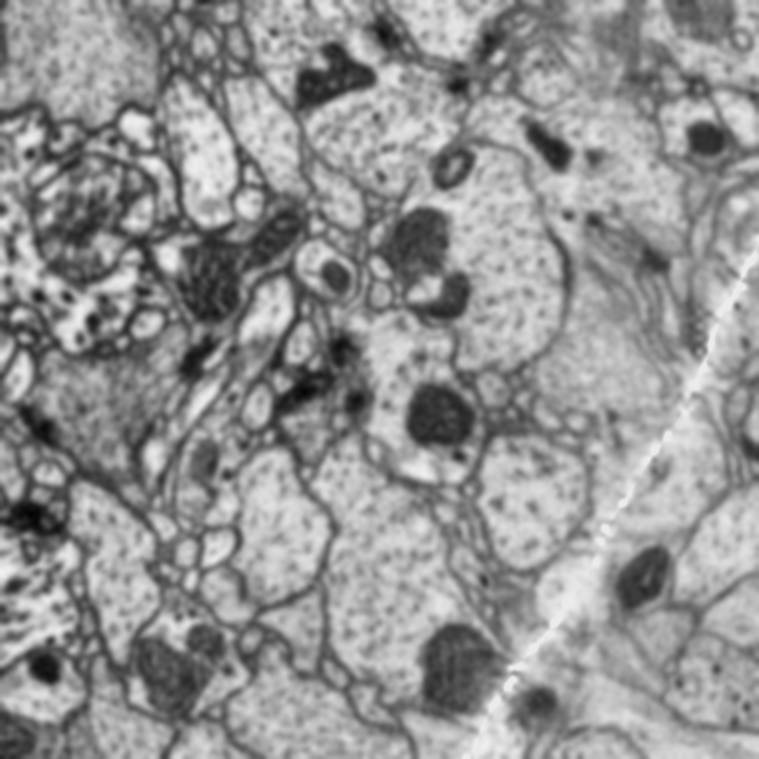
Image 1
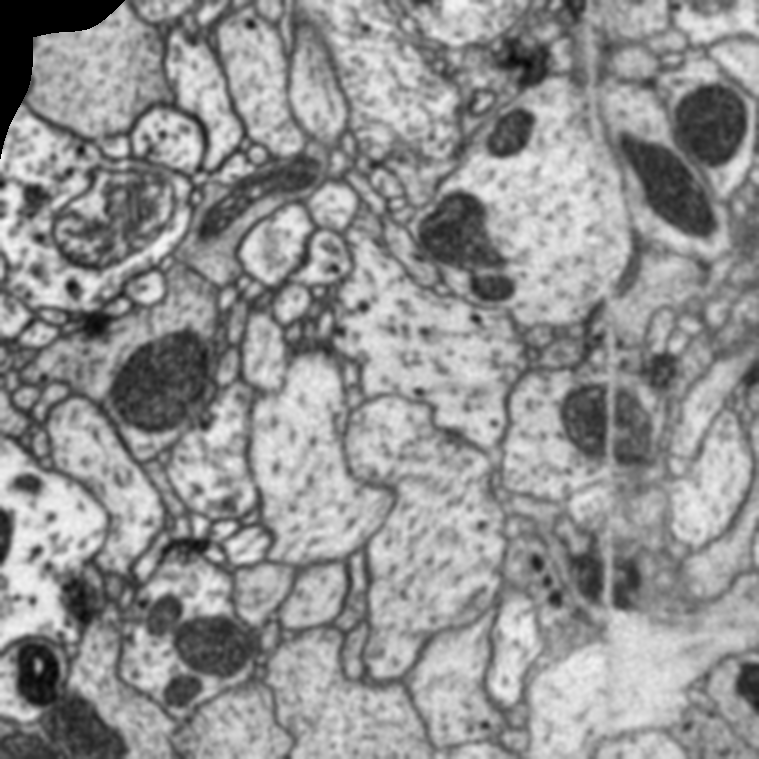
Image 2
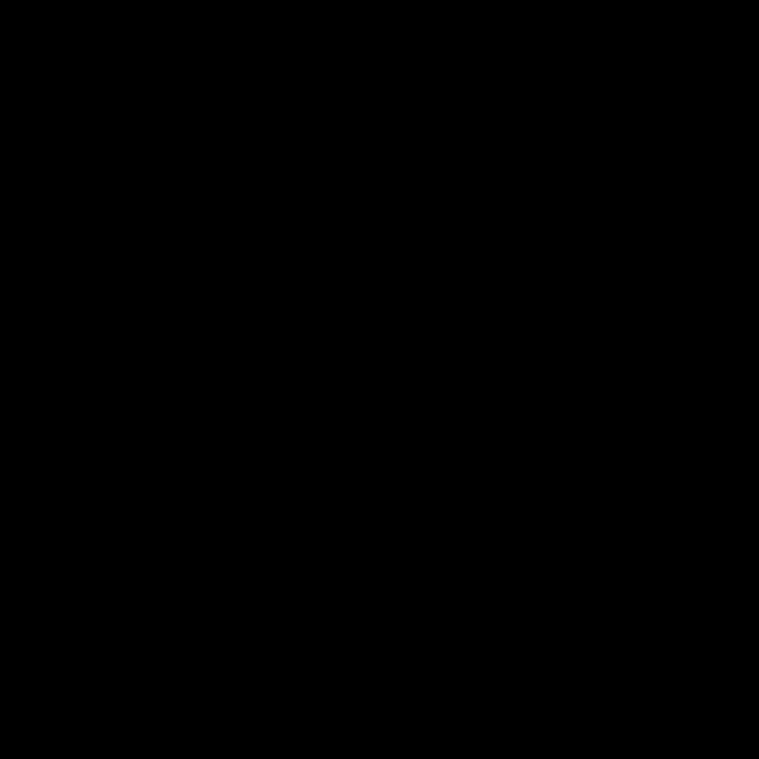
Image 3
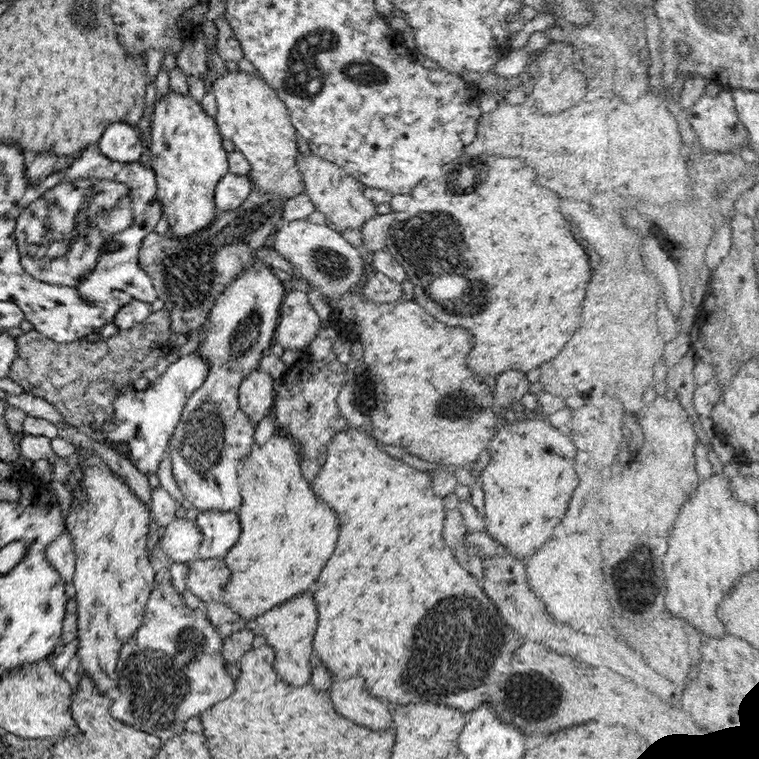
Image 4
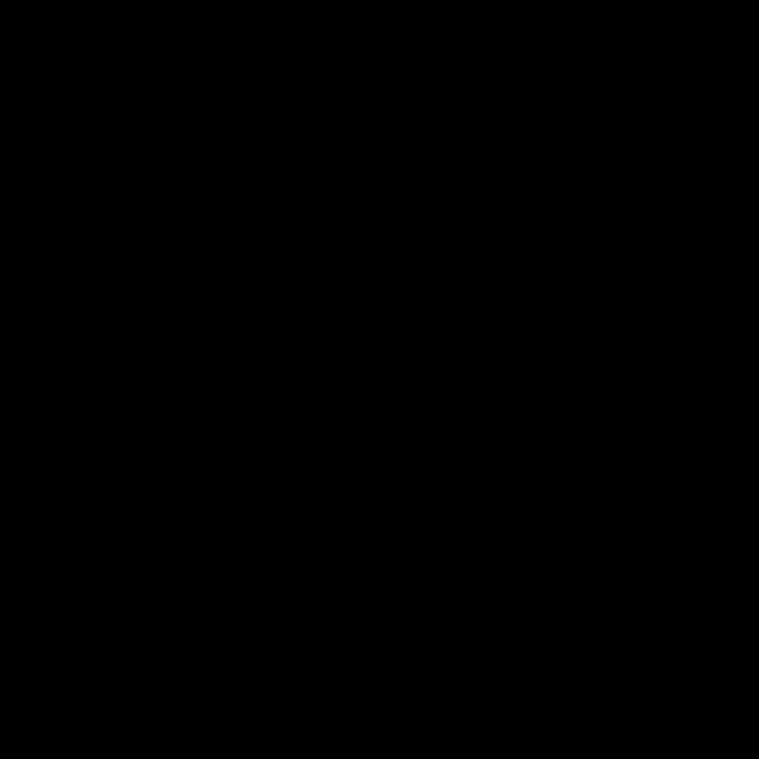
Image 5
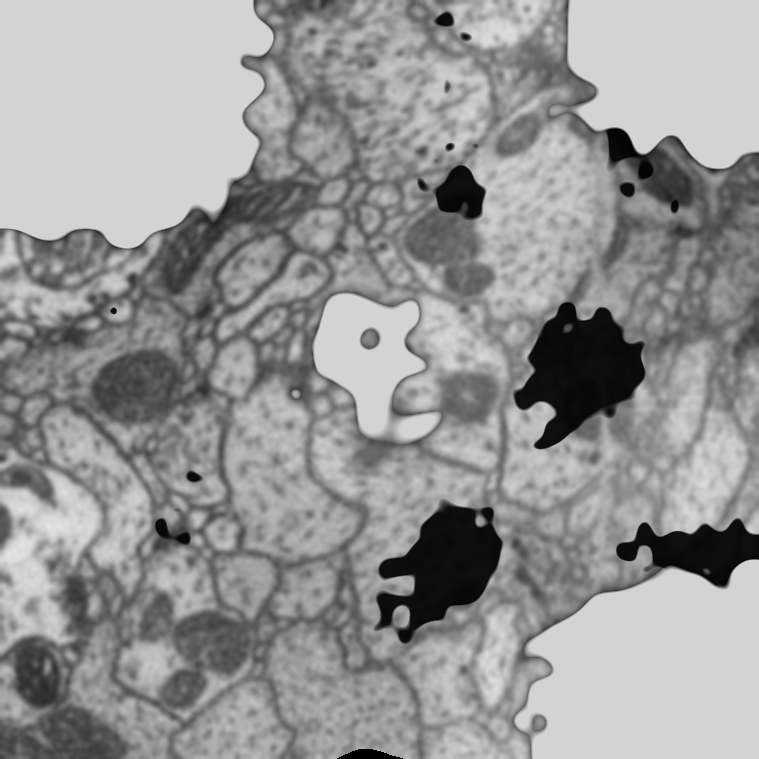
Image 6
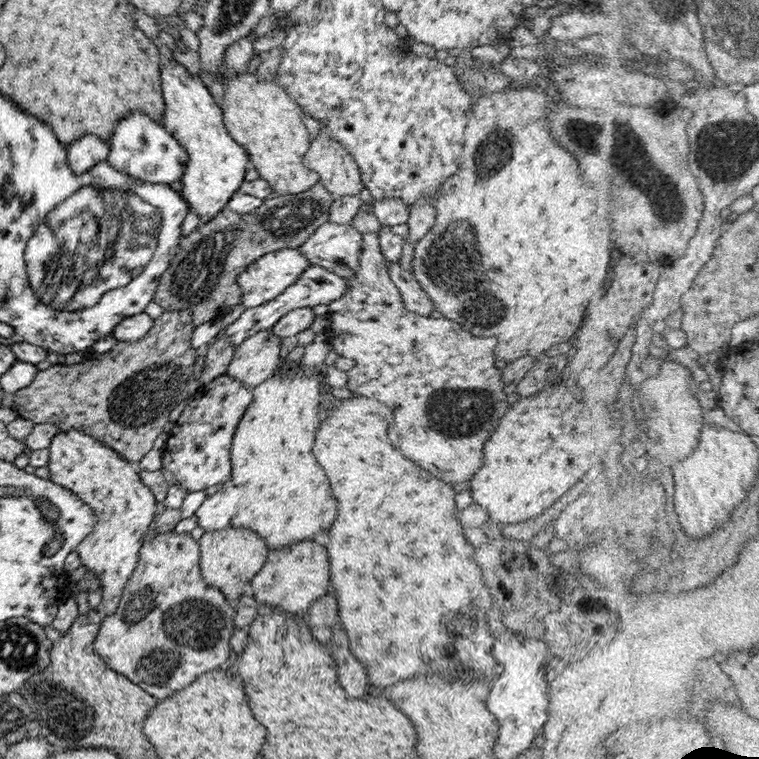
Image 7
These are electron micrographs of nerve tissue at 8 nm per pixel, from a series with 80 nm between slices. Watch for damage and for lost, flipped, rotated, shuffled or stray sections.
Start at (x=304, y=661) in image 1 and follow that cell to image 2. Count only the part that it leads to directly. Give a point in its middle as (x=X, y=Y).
(x=316, y=600)

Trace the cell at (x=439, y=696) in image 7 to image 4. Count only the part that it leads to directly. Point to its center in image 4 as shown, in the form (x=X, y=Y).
(x=425, y=733)

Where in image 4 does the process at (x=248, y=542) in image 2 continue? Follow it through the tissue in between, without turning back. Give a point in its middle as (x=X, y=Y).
(x=218, y=532)

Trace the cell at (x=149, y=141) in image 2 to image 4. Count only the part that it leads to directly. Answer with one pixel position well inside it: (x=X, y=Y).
(x=120, y=142)

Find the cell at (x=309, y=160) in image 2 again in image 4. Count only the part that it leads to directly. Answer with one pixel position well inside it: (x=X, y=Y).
(x=189, y=274)

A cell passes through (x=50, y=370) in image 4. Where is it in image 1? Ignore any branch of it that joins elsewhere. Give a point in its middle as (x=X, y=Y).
(x=100, y=413)

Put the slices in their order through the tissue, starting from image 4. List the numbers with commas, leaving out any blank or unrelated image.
4, 1, 7, 6, 2

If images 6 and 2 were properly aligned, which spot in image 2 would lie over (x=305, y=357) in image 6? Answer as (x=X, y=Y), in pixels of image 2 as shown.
(x=333, y=348)

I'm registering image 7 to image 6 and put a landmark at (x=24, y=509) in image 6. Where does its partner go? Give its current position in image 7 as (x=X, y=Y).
(x=24, y=516)

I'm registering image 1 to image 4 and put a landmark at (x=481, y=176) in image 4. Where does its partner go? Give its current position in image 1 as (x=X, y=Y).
(x=459, y=170)

